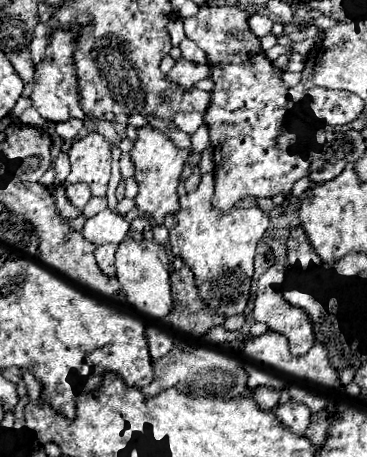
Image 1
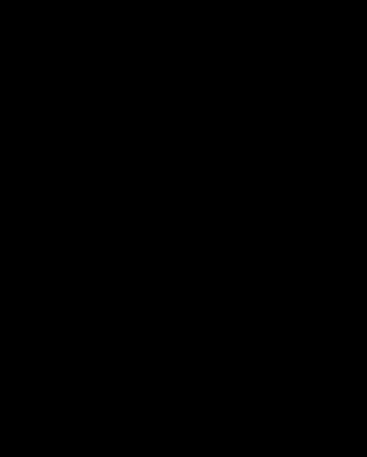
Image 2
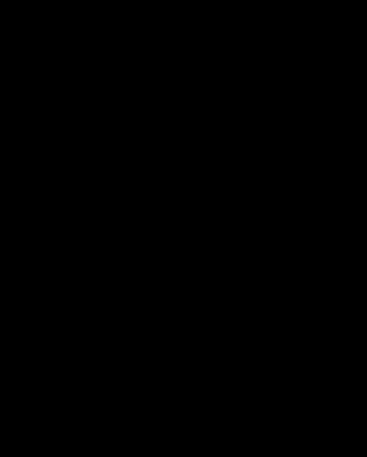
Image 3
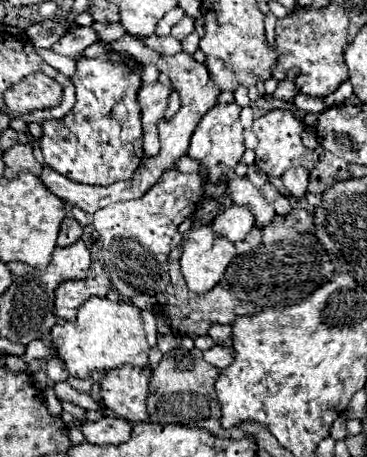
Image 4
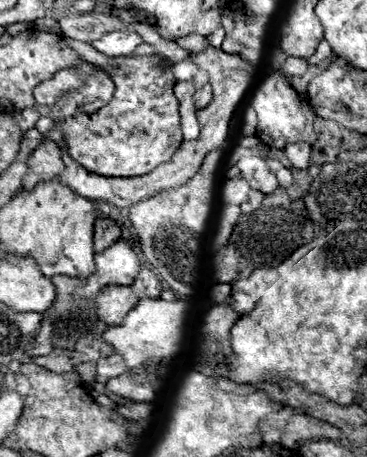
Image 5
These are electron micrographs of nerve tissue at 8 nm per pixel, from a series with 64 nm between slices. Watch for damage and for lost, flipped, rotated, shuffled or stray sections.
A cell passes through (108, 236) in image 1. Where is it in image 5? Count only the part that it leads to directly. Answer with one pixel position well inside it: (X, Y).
(235, 191)

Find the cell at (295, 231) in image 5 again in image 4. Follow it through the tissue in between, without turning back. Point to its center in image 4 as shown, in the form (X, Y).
(275, 277)

